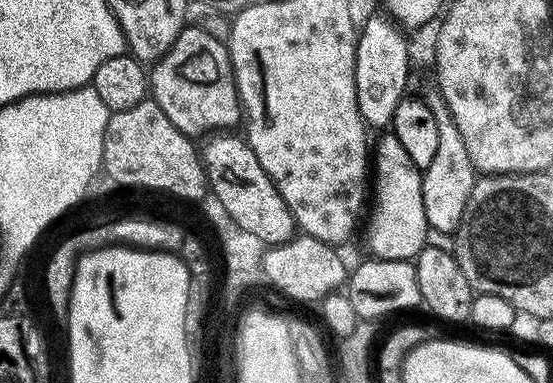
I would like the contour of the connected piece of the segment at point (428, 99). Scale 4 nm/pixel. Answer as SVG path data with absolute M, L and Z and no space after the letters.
M434 90L424 96L426 105L436 114L436 122L440 131L439 145L432 163L423 171L421 198L424 201L424 214L427 227L438 234L450 234L458 227L464 214L464 206L468 202L468 194L472 194L472 186L476 179L476 169L472 158L468 158L468 146L464 146L464 138L452 118L450 109L441 91Z

